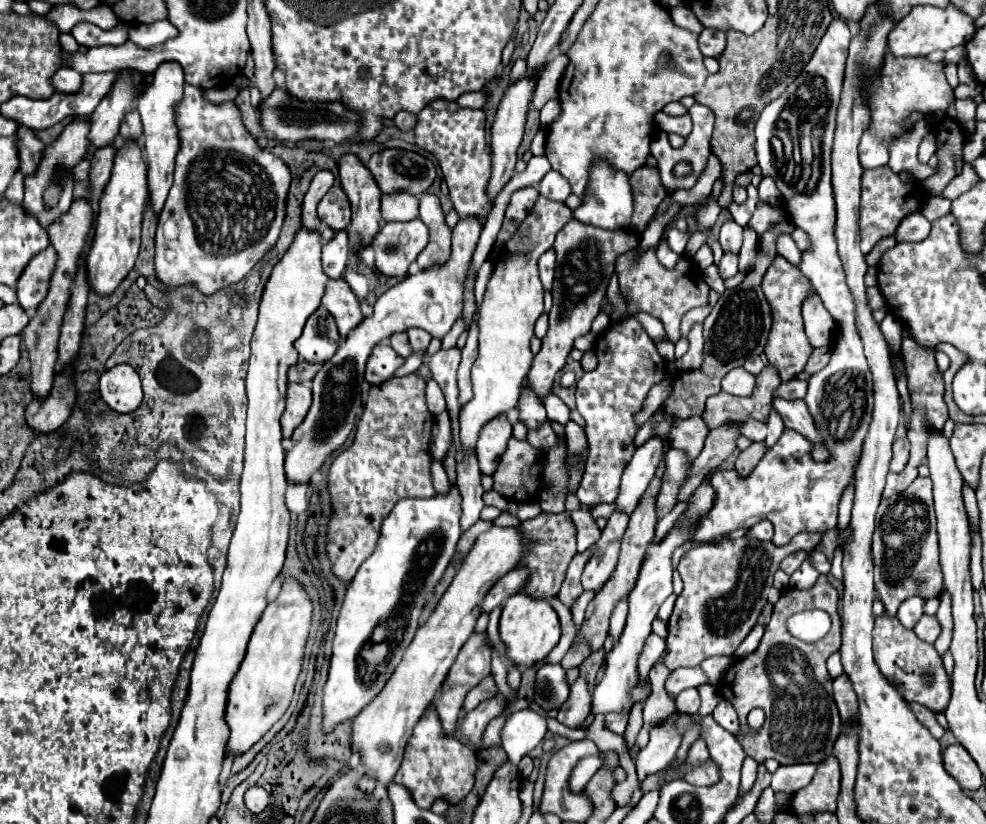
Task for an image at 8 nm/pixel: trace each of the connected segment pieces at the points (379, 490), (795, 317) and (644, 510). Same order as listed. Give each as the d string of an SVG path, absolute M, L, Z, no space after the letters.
M392 377L384 387L370 387L354 443L332 461L328 471L332 519L328 523L326 555L332 563L332 573L342 583L348 585L358 567L372 555L380 525L400 499L420 499L436 493L430 477L432 459L428 453L432 419L426 407L426 381L422 377Z
M780 255L774 259L774 263L770 265L762 289L772 305L772 315L774 315L774 325L770 331L770 339L766 343L766 357L768 361L780 371L782 381L788 381L792 377L796 377L798 373L804 371L804 365L812 353L812 347L806 339L804 333L804 323L802 323L802 303L804 299L812 293L812 283L808 283L808 279L804 279L804 275L800 273L798 267L790 265L786 259L782 259Z
M664 457L656 469L656 475L652 479L652 483L648 485L648 491L644 493L644 497L640 499L636 511L630 515L630 523L624 531L624 537L622 537L622 549L620 549L620 559L618 559L618 565L614 569L614 573L610 575L608 583L604 583L604 587L600 591L596 591L594 599L588 603L586 607L586 619L582 623L582 637L588 639L592 643L592 649L598 651L602 645L604 645L604 639L608 637L608 619L616 607L616 603L622 599L622 597L628 597L628 593L632 591L632 587L636 585L636 575L642 567L642 561L644 561L644 555L646 555L646 547L648 543L652 541L654 537L654 531L656 531L656 521L658 521L658 515L656 515L656 495L660 491L660 481L662 481L662 475L664 475Z

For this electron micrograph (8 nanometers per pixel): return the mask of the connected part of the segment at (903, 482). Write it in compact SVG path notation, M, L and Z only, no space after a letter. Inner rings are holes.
M904 329L904 341L902 341L902 357L906 363L906 375L908 375L908 391L910 391L910 403L912 403L912 415L910 415L910 423L908 423L908 439L910 439L910 461L906 465L906 469L902 473L888 473L886 479L886 487L882 497L892 497L894 493L904 491L916 477L918 477L918 467L924 463L926 459L926 445L928 445L928 431L942 431L944 423L948 419L948 407L944 403L944 379L942 373L936 367L936 359L934 353L920 347L916 341L912 341L912 337L908 335L908 331Z

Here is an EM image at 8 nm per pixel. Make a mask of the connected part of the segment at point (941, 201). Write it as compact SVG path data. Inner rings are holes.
M930 197L924 207L922 207L922 215L928 219L928 221L936 221L940 217L944 217L946 213L950 213L950 201L944 199L944 197Z

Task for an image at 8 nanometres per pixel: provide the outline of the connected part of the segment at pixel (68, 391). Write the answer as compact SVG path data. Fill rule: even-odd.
M72 371L56 375L52 393L40 403L32 401L26 407L26 421L32 427L32 431L48 435L70 417L70 409L76 399L76 393L72 389L72 375Z

